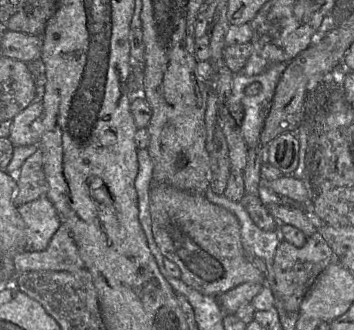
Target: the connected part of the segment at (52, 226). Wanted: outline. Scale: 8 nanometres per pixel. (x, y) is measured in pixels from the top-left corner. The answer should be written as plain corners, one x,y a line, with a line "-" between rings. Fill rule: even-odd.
47,196
18,207
27,229
26,251
45,250
61,225
58,213

